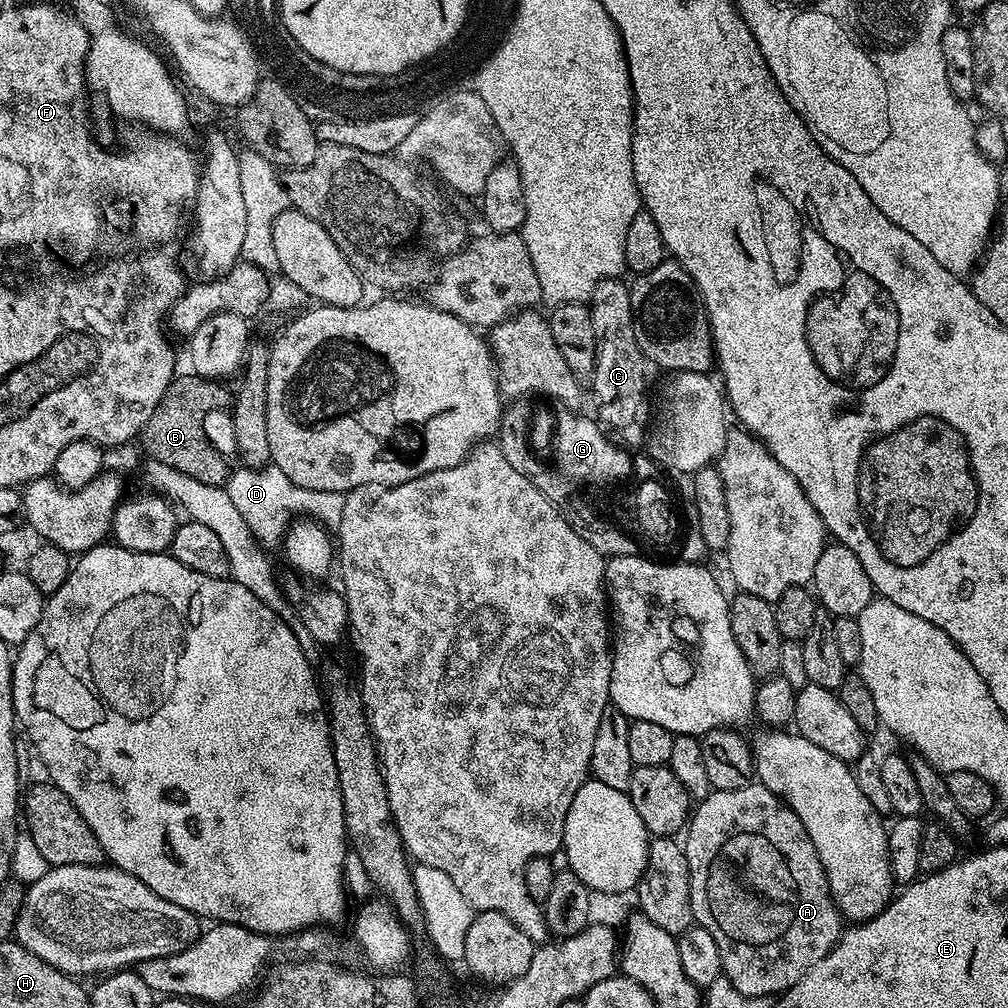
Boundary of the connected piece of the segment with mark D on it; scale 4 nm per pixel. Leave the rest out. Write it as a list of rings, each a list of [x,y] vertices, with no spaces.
[[[276,465],[263,467],[240,466],[229,473],[225,484],[230,502],[238,509],[238,514],[246,519],[246,524],[257,540],[263,545],[278,544],[287,533],[293,518],[309,518],[330,530],[339,529],[346,494],[328,490],[306,490],[292,482]]]

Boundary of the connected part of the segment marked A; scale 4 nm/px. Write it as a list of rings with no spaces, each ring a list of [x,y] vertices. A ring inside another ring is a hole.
[[[753,782],[738,790],[722,790],[721,792],[713,790],[709,792],[707,798],[695,805],[686,825],[687,832],[688,837],[682,840],[682,847],[688,863],[692,918],[699,927],[710,930],[710,935],[718,946],[720,970],[723,976],[730,978],[730,982],[734,982],[736,989],[747,996],[775,997],[788,988],[794,987],[815,964],[822,962],[822,958],[826,958],[832,952],[833,946],[839,942],[842,935],[840,911],[836,909],[836,904],[832,901],[832,895],[826,882],[826,874],[822,870],[822,862],[814,850],[814,842],[810,842],[810,834],[806,834],[798,814],[794,814],[783,799],[775,796],[765,784]]]

